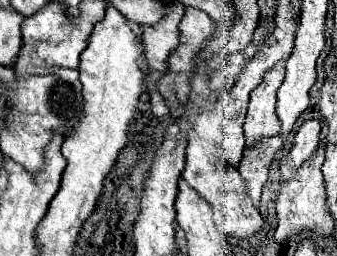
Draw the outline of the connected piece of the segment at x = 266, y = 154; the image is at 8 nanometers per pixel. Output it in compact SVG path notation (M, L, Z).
M279 135L271 137L269 141L261 141L261 145L253 145L253 149L245 149L243 161L239 163L239 173L247 183L247 193L255 207L259 207L261 189L269 177L271 165L283 151L283 141Z

